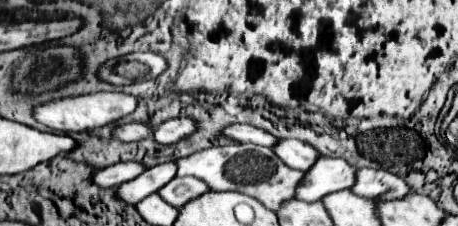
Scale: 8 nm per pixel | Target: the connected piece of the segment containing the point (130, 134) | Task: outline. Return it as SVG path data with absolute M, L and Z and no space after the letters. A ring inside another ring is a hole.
M126 123L112 129L112 137L118 141L140 141L144 137L150 137L152 129L142 123Z

